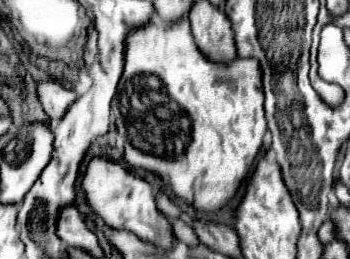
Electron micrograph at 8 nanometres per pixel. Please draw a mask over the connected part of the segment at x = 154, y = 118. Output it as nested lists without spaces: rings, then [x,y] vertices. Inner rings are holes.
[[[187,19],[165,29],[159,23],[135,29],[127,39],[127,47],[125,71],[113,99],[117,131],[125,139],[125,161],[135,169],[141,167],[161,177],[177,199],[193,205],[197,211],[219,211],[235,197],[241,181],[249,175],[267,131],[259,63],[255,59],[235,59],[221,65],[205,59],[193,41]],[[159,89],[165,91],[169,103],[157,103]]]

